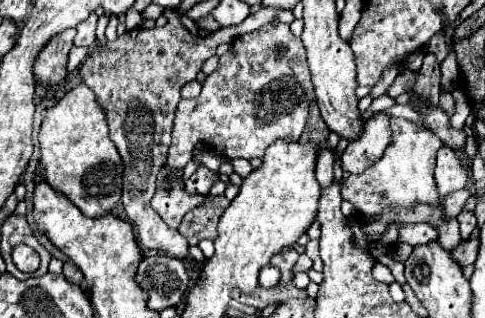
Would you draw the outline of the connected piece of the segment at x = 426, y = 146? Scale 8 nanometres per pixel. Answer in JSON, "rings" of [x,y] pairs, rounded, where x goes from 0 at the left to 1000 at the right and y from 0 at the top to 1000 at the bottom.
{"rings":[[[808,368],[804,399],[808,399],[808,443],[796,462],[788,500],[779,500],[751,544],[722,550],[705,575],[705,626],[722,632],[751,695],[779,682],[792,664],[792,651],[821,651],[821,645],[858,651],[866,638],[891,651],[907,645],[907,613],[895,569],[895,513],[899,513],[899,475],[915,450],[891,412],[858,399],[837,374]]]}

